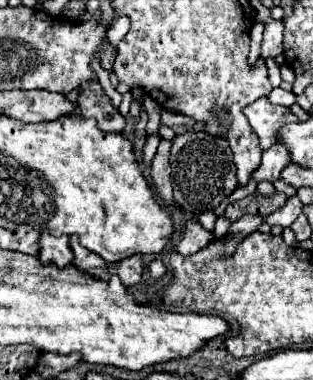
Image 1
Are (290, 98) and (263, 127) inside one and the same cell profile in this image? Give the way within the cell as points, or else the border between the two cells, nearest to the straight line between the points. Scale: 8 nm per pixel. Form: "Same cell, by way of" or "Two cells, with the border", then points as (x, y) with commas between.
Two cells, with the border (268, 97), (268, 99), (272, 103), (275, 103), (276, 105), (281, 105), (282, 107), (290, 108)

